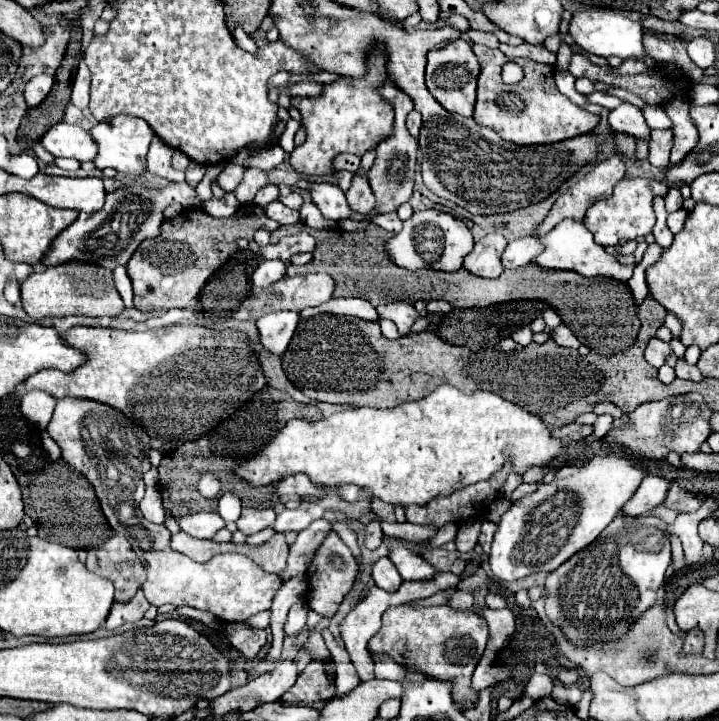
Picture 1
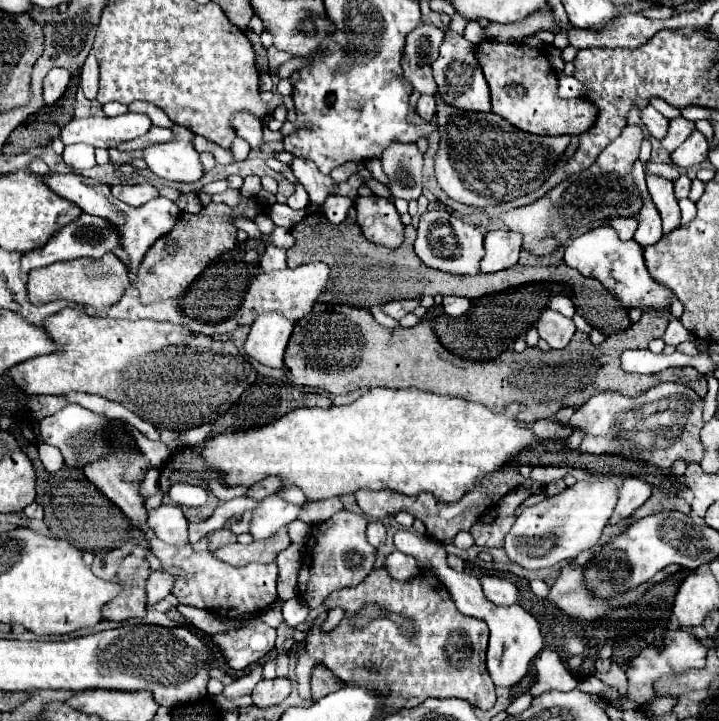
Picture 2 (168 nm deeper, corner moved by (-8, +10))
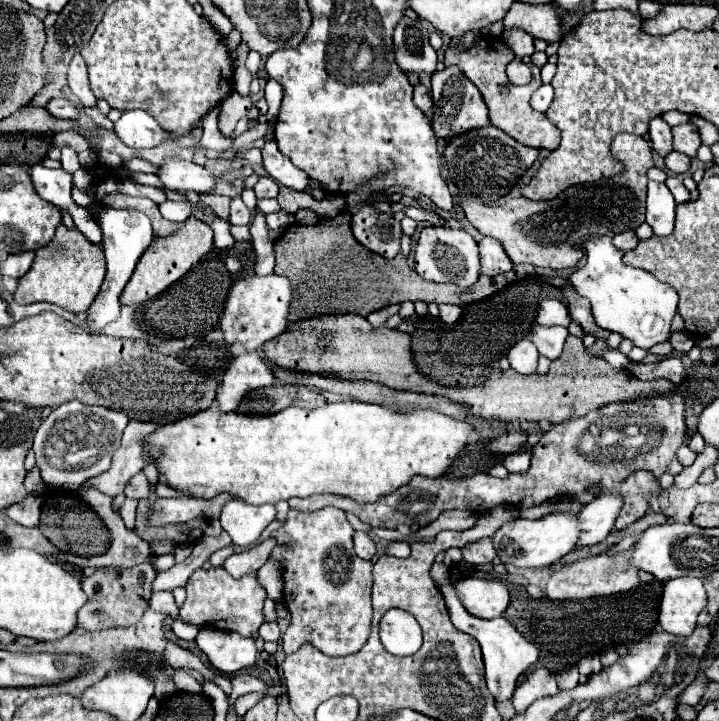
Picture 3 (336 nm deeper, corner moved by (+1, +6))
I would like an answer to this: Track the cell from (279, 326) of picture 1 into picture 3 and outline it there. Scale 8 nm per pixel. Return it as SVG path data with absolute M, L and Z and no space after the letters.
M262 350L240 354L232 360L224 374L222 384L216 390L216 402L222 412L232 412L238 408L242 398L256 388L272 386L274 376L268 368Z

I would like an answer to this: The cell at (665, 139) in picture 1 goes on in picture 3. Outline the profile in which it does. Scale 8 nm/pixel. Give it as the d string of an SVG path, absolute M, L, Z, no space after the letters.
M692 122L674 126L674 128L672 128L672 136L674 136L674 150L684 152L684 154L690 156L690 158L694 158L696 152L698 152L698 148L702 146L698 128L696 128Z

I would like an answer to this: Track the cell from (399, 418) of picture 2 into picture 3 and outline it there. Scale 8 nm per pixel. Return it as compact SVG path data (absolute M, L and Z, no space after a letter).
M212 402L210 408L198 414L160 426L146 436L144 444L158 472L166 476L166 486L198 498L214 498L228 492L248 504L276 504L292 496L308 498L314 494L336 494L356 502L376 502L408 484L416 474L430 478L442 476L472 434L474 428L470 424L448 420L448 416L440 412L414 410L412 414L398 414L366 402L336 402L314 410L288 406L272 416L224 414L218 410L216 402Z

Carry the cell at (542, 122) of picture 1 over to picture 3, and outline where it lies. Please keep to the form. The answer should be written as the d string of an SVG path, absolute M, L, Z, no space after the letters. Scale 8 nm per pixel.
M482 36L472 48L468 50L458 50L458 46L450 44L446 48L446 56L444 56L444 64L446 66L458 66L460 72L464 72L464 76L470 78L470 82L474 86L478 86L488 110L490 110L490 122L500 128L502 132L506 132L508 136L516 138L520 144L524 146L532 146L532 148L546 148L546 150L554 150L560 144L560 130L550 124L550 120L546 118L546 114L532 110L530 106L530 96L532 92L536 92L542 86L540 80L540 68L534 66L530 60L526 60L526 64L532 68L532 82L526 86L516 86L512 82L508 82L506 76L506 66L508 62L512 62L512 52L510 48L506 48L500 40L494 40L490 36Z

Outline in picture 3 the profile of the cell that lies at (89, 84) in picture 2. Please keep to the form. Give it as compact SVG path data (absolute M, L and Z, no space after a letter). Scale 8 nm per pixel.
M76 54L72 58L72 62L70 62L70 68L68 68L68 84L70 84L72 92L78 96L78 100L82 102L82 106L96 106L96 96L90 90L86 64L84 64L84 60L82 60L80 54Z

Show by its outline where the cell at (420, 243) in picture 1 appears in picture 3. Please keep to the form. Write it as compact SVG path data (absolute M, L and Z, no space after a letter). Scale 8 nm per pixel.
M428 226L420 232L420 240L416 244L414 256L416 272L430 282L452 282L462 290L472 288L480 276L480 260L478 260L478 244L464 230L454 228L436 228Z

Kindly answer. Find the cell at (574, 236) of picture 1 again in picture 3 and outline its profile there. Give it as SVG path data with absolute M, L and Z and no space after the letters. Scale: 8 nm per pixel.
M592 236L582 244L582 250L586 254L586 264L570 276L570 282L580 296L590 300L594 322L600 328L616 332L622 338L632 340L634 346L646 350L668 340L670 324L678 310L678 292L670 284L660 282L656 276L640 268L624 266L624 254L608 236Z

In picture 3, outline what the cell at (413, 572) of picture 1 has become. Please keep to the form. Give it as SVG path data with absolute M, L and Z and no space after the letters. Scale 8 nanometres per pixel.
M442 586L440 592L442 592L444 600L446 600L452 624L460 632L470 634L474 640L478 640L478 644L482 648L482 656L484 656L484 664L486 664L488 690L494 694L494 698L498 702L512 700L514 690L518 686L518 678L538 660L538 648L532 642L528 642L506 618L500 616L496 620L480 620L480 618L476 618L476 616L472 616L468 612L464 612L464 606L460 604L460 600L456 600L456 592L452 592L450 586Z

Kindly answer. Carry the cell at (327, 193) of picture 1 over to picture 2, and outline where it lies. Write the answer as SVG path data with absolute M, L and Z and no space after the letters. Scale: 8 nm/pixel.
M293 160L291 162L291 172L299 178L299 182L305 186L307 194L309 194L309 206L311 210L319 210L323 206L323 202L337 192L337 184L333 182L331 176L321 174L321 170L309 162L309 160Z

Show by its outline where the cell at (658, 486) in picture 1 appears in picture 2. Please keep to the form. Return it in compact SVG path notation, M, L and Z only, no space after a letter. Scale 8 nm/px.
M629 476L625 478L625 484L621 484L621 496L619 496L619 502L617 502L617 508L611 516L611 524L631 516L631 512L635 512L639 506L643 506L653 494L653 486L641 478L635 478L635 476Z

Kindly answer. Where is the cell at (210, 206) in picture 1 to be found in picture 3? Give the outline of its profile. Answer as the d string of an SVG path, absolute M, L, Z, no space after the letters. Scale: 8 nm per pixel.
M164 202L160 204L160 212L172 222L184 222L186 218L192 216L188 202Z

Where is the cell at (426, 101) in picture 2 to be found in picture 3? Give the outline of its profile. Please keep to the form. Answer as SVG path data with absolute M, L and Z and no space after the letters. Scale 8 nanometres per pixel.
M416 84L414 86L414 104L422 110L422 112L428 112L432 108L432 100L430 100L430 90L424 86L424 84Z

